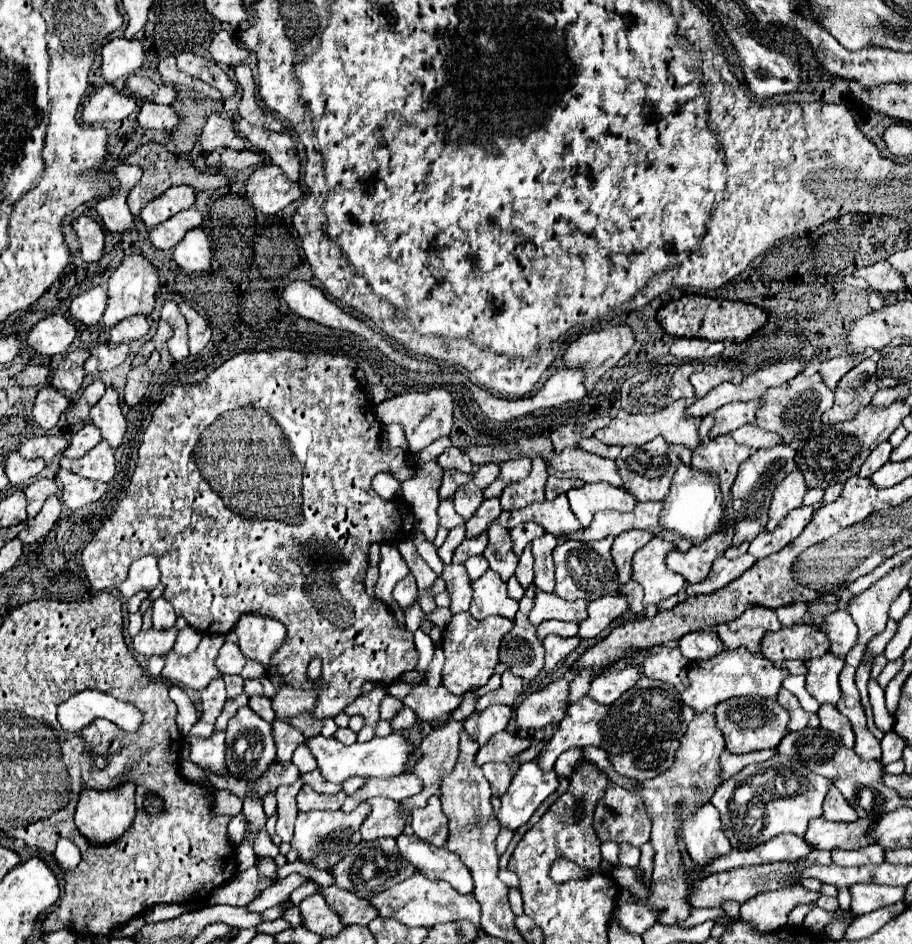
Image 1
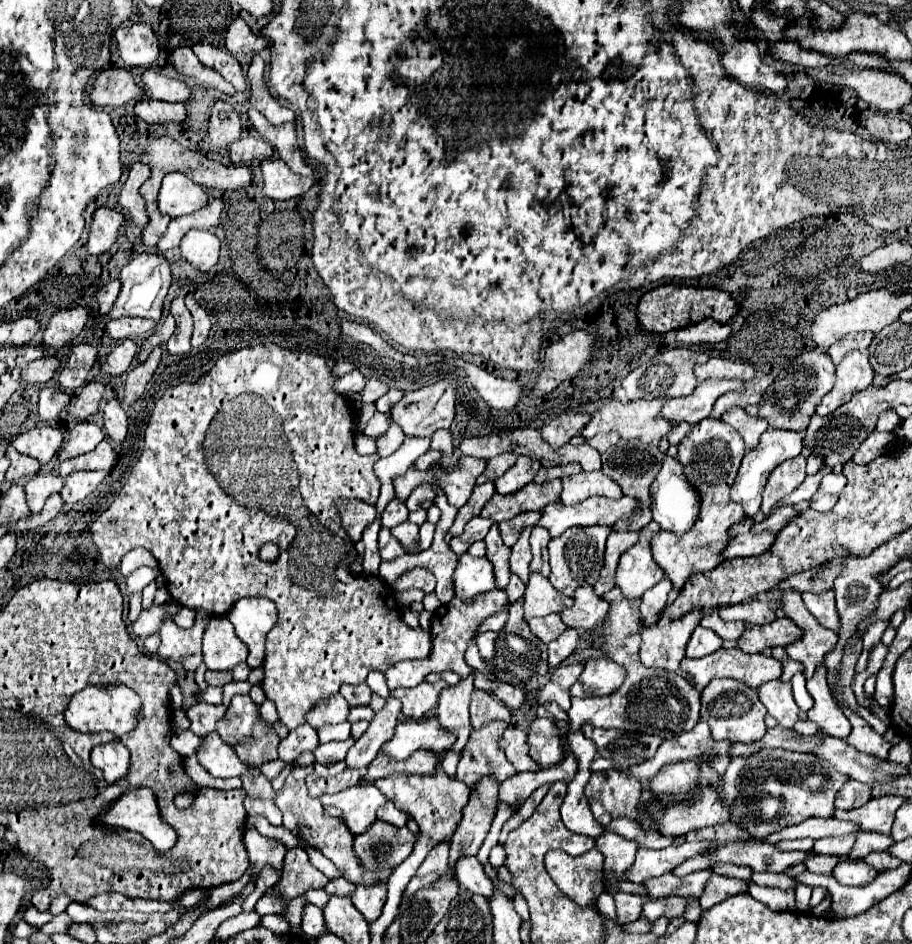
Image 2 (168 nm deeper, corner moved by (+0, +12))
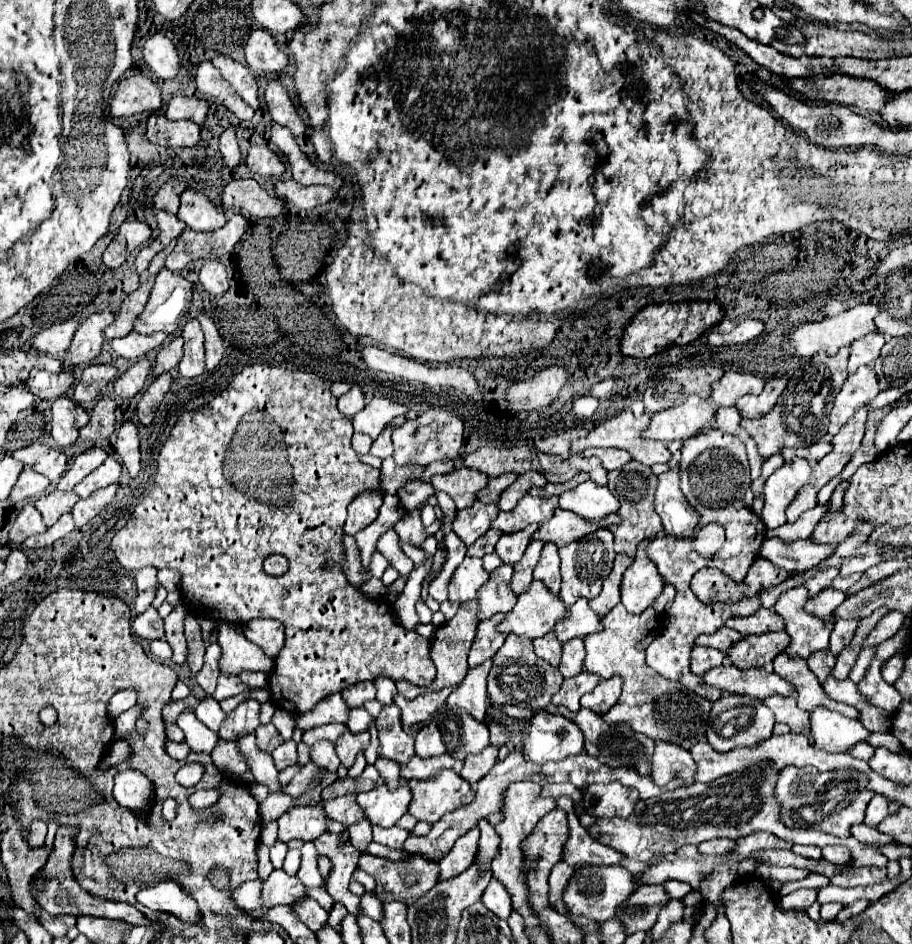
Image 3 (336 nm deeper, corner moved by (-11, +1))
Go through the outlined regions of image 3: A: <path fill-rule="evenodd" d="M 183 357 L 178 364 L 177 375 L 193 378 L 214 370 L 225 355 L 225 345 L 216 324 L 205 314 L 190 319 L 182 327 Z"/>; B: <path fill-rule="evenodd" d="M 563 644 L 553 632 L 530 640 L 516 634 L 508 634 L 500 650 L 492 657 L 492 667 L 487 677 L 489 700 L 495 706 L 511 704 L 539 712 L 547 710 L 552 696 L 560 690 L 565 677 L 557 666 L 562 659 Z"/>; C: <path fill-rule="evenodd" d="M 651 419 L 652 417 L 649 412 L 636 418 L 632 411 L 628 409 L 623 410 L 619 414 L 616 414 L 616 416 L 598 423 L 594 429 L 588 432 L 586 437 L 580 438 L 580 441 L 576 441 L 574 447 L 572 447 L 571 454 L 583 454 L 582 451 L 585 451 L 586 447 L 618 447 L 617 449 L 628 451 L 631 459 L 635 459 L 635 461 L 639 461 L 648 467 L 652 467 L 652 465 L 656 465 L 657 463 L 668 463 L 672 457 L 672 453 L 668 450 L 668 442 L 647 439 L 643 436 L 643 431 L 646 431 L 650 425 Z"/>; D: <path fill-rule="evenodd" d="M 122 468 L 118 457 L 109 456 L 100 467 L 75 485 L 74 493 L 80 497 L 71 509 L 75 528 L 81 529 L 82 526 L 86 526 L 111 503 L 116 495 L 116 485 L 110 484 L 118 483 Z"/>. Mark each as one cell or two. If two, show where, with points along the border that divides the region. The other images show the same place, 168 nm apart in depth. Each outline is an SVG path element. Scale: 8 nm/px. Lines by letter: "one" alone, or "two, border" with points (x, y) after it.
A: two, border (197, 317), (203, 335), (204, 366), (206, 368)
B: two, border (533, 640), (533, 650), (556, 667)
C: one
D: two, border (109, 485), (96, 489), (88, 496), (80, 498)

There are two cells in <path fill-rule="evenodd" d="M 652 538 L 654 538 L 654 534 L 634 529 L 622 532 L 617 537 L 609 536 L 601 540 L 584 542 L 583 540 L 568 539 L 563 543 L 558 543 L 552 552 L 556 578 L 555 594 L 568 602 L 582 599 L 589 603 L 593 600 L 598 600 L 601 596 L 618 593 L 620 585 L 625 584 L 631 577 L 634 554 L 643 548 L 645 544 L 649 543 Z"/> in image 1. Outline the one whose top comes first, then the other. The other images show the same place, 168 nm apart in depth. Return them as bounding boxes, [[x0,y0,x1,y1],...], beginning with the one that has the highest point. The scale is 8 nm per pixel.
[[611,529,654,585],[552,536,620,603]]

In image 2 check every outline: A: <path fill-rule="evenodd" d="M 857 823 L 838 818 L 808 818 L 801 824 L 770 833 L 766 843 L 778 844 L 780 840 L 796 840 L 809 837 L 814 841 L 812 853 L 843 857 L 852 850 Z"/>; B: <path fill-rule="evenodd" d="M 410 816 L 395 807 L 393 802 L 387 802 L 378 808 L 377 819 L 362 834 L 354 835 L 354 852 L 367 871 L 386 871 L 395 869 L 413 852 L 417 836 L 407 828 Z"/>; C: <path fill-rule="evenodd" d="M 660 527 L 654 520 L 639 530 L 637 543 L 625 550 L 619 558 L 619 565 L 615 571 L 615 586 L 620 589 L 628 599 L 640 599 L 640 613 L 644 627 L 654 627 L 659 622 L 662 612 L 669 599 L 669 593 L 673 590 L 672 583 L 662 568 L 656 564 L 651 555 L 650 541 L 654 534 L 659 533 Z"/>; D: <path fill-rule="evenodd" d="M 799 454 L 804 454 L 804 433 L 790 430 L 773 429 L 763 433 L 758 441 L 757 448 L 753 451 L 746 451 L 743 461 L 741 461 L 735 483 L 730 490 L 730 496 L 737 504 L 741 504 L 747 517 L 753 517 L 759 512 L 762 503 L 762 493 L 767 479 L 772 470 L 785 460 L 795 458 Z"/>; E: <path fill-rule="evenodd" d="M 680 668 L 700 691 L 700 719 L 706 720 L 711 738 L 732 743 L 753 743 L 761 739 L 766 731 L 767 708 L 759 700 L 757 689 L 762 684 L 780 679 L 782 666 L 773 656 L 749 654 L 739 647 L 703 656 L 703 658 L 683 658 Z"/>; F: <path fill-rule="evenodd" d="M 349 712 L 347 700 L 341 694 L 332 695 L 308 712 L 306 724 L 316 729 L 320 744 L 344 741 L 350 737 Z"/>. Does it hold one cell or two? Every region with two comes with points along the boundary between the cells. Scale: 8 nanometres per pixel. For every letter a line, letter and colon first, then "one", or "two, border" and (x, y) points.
A: two, border (854, 834), (851, 832), (813, 840)
B: two, border (378, 820), (382, 819), (394, 825), (405, 826)
C: two, border (664, 577), (647, 589), (640, 596), (640, 599)
D: one
E: two, border (756, 689), (737, 679), (716, 678), (700, 691)
F: two, border (346, 721), (327, 723), (315, 728)

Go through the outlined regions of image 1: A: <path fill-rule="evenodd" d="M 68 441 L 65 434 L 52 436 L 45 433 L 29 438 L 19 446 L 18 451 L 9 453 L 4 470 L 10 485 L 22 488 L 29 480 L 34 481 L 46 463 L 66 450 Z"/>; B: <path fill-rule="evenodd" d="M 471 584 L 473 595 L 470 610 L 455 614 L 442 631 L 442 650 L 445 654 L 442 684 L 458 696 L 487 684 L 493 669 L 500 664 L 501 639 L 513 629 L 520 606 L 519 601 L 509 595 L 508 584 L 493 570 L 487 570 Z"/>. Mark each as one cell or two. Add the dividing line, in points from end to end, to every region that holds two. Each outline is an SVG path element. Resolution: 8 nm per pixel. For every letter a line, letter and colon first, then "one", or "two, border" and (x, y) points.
A: two, border (17, 452), (28, 459), (41, 458), (45, 463)
B: two, border (468, 611), (475, 619), (483, 619), (492, 614), (499, 614), (513, 620)

